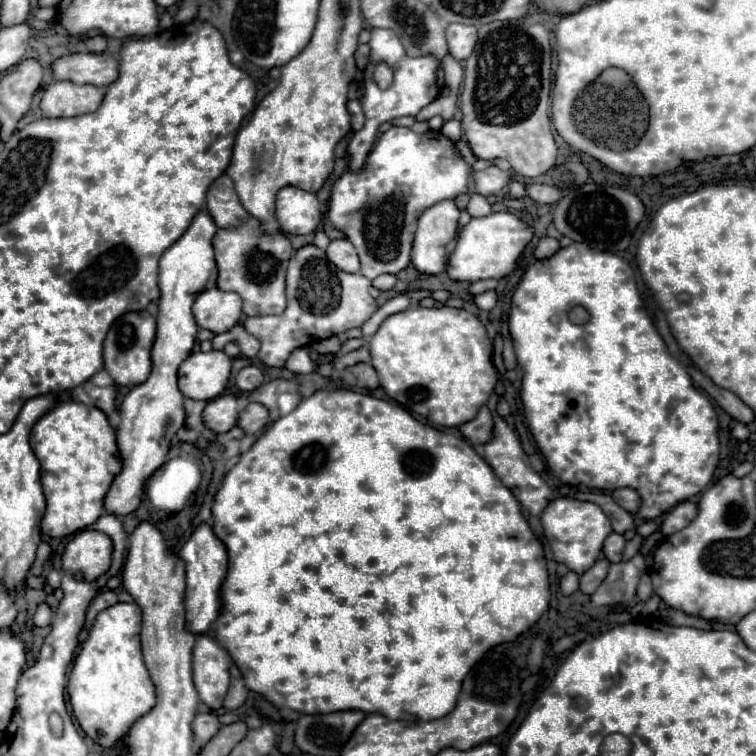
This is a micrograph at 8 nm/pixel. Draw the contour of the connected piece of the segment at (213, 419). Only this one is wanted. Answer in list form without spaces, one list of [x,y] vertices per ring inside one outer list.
[[[221,395],[211,401],[207,401],[207,407],[203,411],[203,421],[209,429],[215,433],[225,433],[231,427],[235,427],[239,417],[237,411],[237,397],[233,395]]]

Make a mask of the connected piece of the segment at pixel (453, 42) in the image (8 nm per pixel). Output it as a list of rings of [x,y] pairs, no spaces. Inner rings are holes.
[[[453,23],[447,27],[447,43],[449,43],[449,53],[457,59],[463,61],[471,55],[471,49],[475,47],[477,41],[477,27],[473,25],[459,25]]]

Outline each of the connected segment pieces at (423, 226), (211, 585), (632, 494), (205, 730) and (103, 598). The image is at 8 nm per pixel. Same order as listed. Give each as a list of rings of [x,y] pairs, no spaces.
[[[441,201],[419,217],[411,263],[421,275],[439,275],[447,267],[447,243],[457,235],[459,209],[455,201]]]
[[[199,525],[191,539],[181,547],[179,557],[185,561],[185,621],[187,631],[203,635],[219,615],[221,607],[221,583],[227,573],[227,551],[225,545],[215,537],[211,525]]]
[[[617,489],[613,491],[613,499],[629,513],[637,513],[639,511],[639,505],[641,505],[641,497],[635,489]]]
[[[213,713],[197,715],[193,721],[193,733],[195,733],[197,749],[201,749],[201,745],[205,745],[219,731],[219,727],[221,727],[221,723],[219,723],[217,715],[213,715]]]
[[[111,589],[101,591],[101,593],[91,601],[91,605],[89,605],[89,609],[87,609],[87,621],[85,621],[85,627],[83,627],[81,635],[79,635],[79,641],[85,641],[85,639],[87,639],[87,633],[89,633],[91,623],[95,621],[95,615],[97,615],[99,611],[115,605],[115,603],[117,603],[117,593],[111,591]]]

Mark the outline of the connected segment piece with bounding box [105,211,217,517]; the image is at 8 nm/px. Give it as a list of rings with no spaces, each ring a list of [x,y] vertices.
[[[201,211],[189,229],[183,233],[179,241],[175,241],[159,259],[159,313],[157,313],[157,333],[151,349],[151,373],[147,381],[131,387],[127,397],[121,403],[121,423],[117,427],[117,447],[119,459],[123,463],[121,473],[115,477],[107,497],[105,509],[107,513],[115,513],[125,517],[141,503],[145,481],[159,469],[165,459],[167,451],[173,443],[173,435],[179,427],[183,427],[185,411],[183,411],[183,395],[177,387],[177,369],[189,357],[195,335],[197,323],[191,313],[191,305],[195,297],[209,287],[211,279],[215,277],[215,253],[211,245],[211,237],[215,235],[217,225]]]

